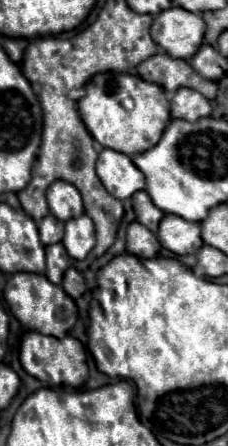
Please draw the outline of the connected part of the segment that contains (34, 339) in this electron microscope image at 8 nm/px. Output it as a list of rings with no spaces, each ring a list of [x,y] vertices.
[[[29,331],[23,337],[21,353],[19,353],[19,361],[29,375],[37,377],[43,383],[45,383],[45,375],[47,375],[49,385],[69,385],[69,387],[81,387],[87,381],[89,371],[87,371],[85,359],[87,359],[87,353],[85,353],[81,341],[77,341],[73,337],[57,339],[57,337],[37,333],[37,331]]]

